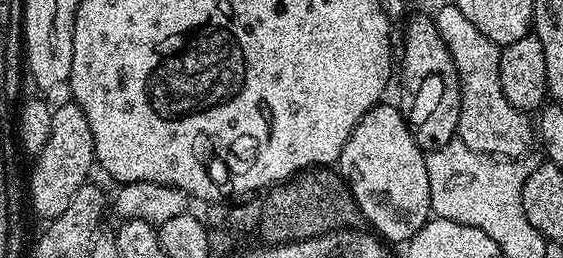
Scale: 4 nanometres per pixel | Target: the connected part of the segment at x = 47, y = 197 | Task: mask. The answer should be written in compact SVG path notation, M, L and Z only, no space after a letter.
M68 99L65 105L56 105L50 119L50 135L42 147L42 151L35 154L30 172L26 177L26 201L30 209L38 216L44 217L45 222L53 221L66 207L70 207L70 199L74 199L74 191L82 187L89 180L88 172L94 169L94 154L92 151L92 136L90 123L86 123L86 115L82 107Z

